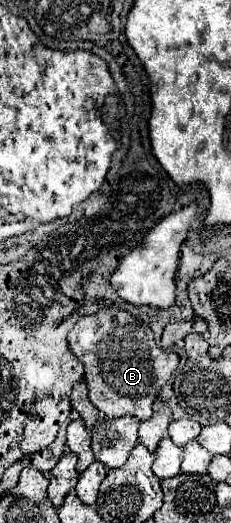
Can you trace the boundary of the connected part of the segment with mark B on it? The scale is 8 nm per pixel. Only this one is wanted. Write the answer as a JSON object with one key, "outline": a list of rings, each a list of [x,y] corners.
{"outline":[[[102,307],[94,315],[80,317],[68,333],[68,347],[84,365],[88,397],[108,417],[134,415],[140,421],[152,417],[152,403],[178,367],[178,355],[160,349],[152,329],[116,307]]]}

